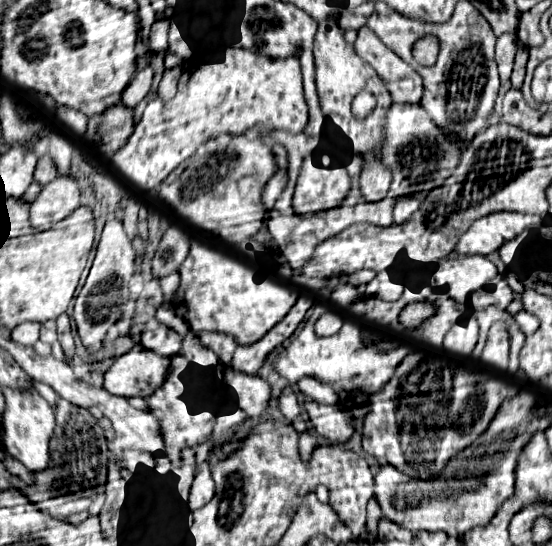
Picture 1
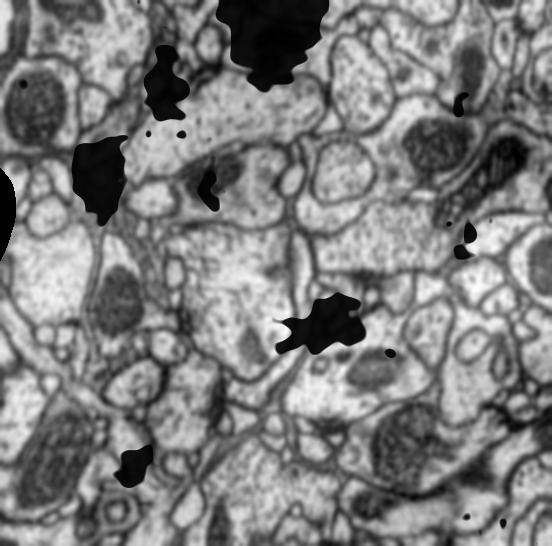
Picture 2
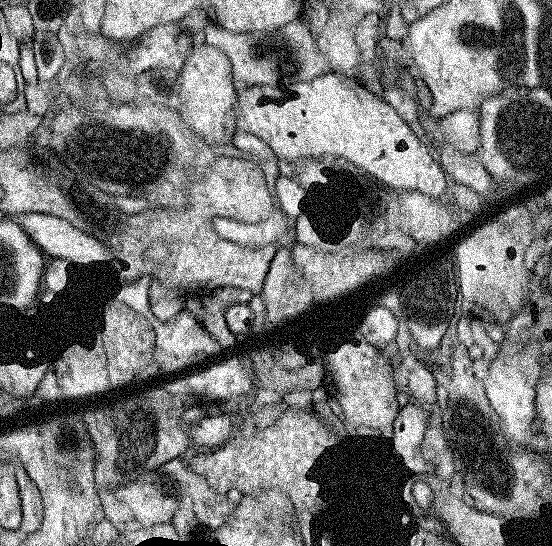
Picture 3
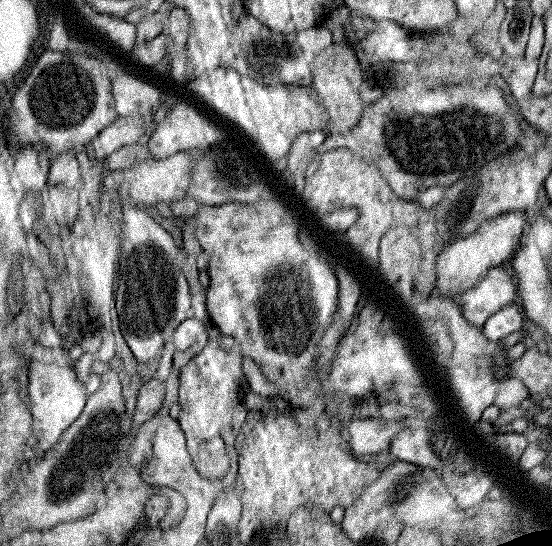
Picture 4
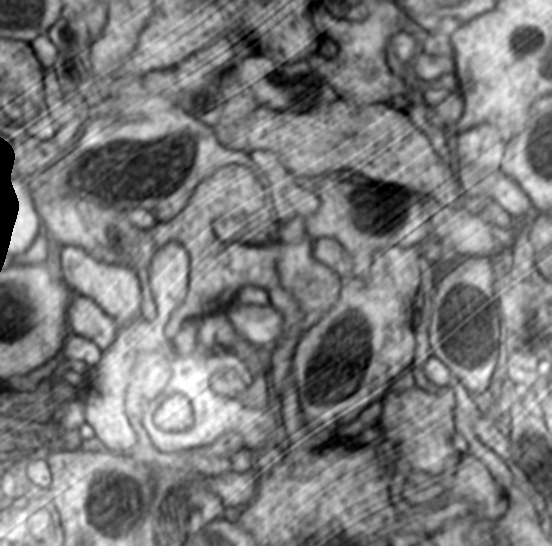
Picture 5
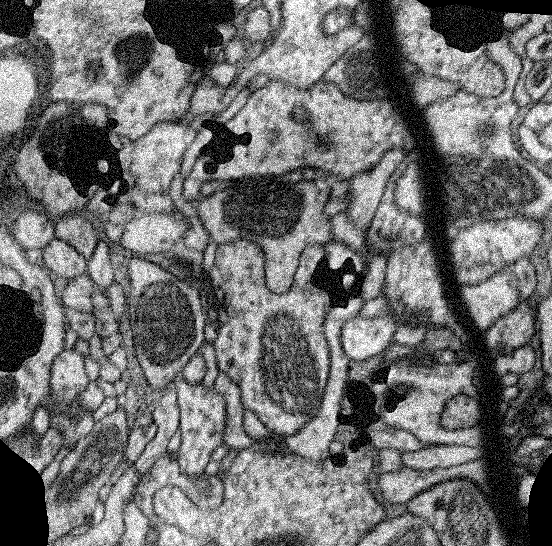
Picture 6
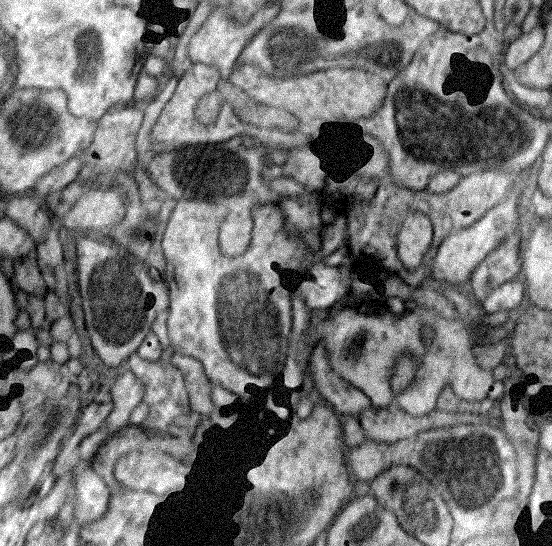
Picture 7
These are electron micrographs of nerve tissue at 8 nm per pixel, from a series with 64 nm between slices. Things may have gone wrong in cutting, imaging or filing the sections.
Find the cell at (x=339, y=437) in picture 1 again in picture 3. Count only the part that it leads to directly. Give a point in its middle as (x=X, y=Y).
(x=211, y=432)

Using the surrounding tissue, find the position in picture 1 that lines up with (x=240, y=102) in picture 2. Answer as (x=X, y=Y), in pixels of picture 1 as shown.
(x=232, y=86)

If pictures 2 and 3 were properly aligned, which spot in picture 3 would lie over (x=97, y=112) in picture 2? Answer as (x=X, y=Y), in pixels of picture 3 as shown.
(x=463, y=132)

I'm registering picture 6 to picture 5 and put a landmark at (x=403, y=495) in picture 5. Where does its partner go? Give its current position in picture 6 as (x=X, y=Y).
(x=215, y=502)

